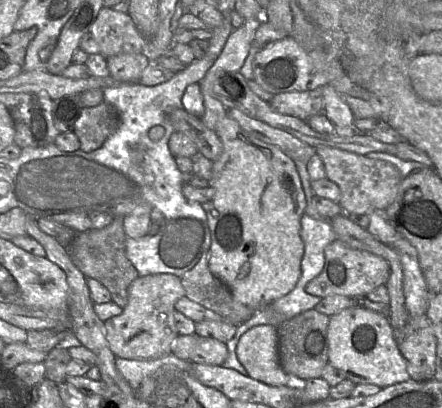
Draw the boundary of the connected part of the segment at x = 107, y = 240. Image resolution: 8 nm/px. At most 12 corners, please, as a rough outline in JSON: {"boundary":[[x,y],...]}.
{"boundary":[[123,216],[77,233],[66,247],[86,278],[124,308],[139,274]]}

